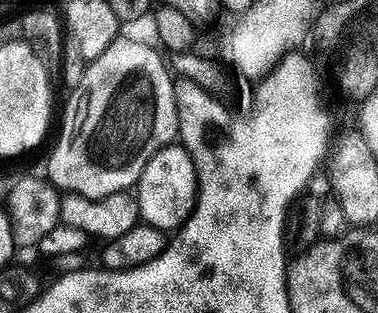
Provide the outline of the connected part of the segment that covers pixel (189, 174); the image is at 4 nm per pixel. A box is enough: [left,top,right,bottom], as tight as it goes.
[135,144,197,232]

